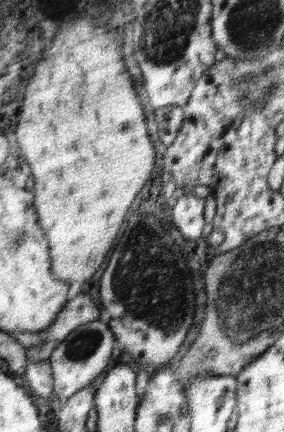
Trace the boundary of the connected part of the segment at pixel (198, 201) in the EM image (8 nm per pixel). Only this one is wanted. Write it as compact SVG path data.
M180 196L172 208L173 223L185 238L198 239L201 237L205 222L205 199L198 196Z

